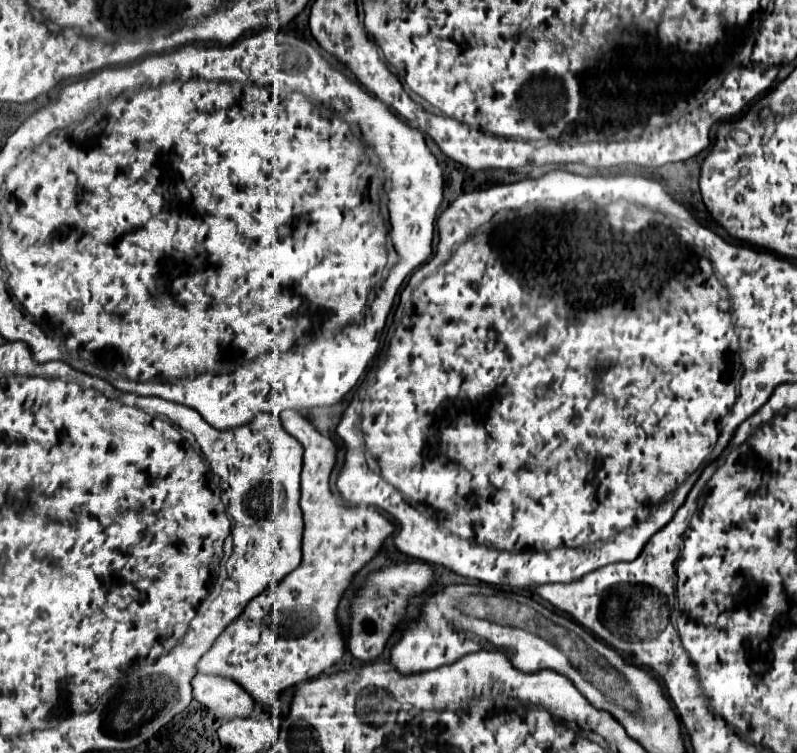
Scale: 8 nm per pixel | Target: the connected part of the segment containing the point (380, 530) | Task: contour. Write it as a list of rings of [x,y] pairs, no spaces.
[[[283,411],[281,421],[285,431],[305,449],[301,473],[305,559],[283,581],[271,583],[261,595],[253,597],[197,663],[197,673],[233,679],[261,705],[271,705],[271,695],[317,677],[345,655],[345,639],[337,619],[339,601],[353,577],[395,531],[395,525],[375,507],[351,507],[331,493],[329,475],[337,461],[337,447],[329,437],[323,437],[297,411]]]

